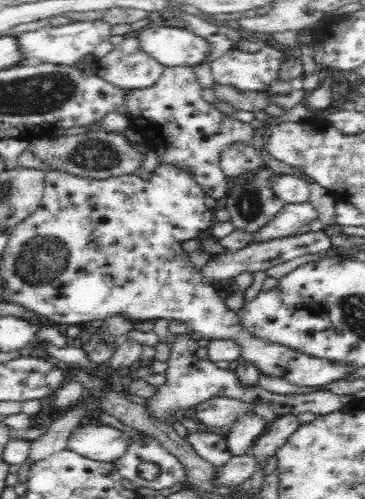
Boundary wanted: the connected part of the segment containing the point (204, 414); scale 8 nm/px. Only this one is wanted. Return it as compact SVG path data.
M211 397L200 402L194 409L194 416L205 425L213 425L221 429L230 428L242 414L249 412L246 402L230 397Z

